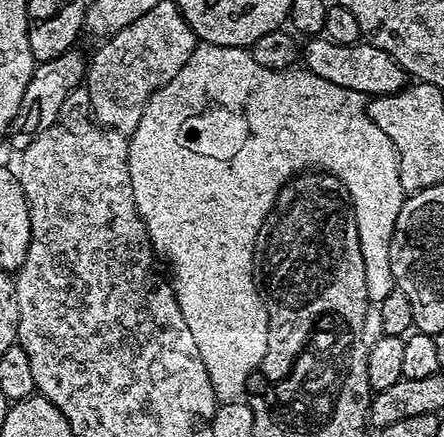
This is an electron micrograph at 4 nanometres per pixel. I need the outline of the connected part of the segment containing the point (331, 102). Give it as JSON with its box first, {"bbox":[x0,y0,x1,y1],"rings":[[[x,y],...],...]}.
{"bbox":[128,43,406,401],"rings":[[[200,43],[194,49],[190,61],[178,69],[178,73],[166,85],[162,85],[150,97],[144,106],[142,121],[138,121],[138,129],[134,129],[128,139],[128,164],[130,165],[130,185],[134,185],[134,205],[136,212],[148,230],[148,240],[152,242],[153,252],[157,256],[165,255],[172,266],[171,278],[176,288],[176,300],[182,309],[182,317],[186,317],[186,325],[190,325],[190,333],[194,337],[194,345],[198,345],[198,353],[202,357],[202,365],[206,365],[206,373],[210,373],[210,385],[214,385],[217,400],[236,401],[241,398],[244,390],[247,392],[248,378],[259,368],[262,357],[266,353],[268,340],[268,314],[264,308],[264,296],[256,281],[256,238],[260,227],[268,219],[272,206],[280,190],[289,179],[315,169],[324,173],[334,169],[334,174],[348,191],[352,201],[352,212],[358,225],[358,241],[362,245],[362,261],[366,265],[366,285],[368,297],[373,304],[379,305],[382,300],[396,287],[396,282],[390,269],[390,241],[394,237],[394,225],[398,221],[398,213],[402,209],[406,192],[402,189],[400,180],[400,158],[386,133],[374,125],[368,115],[368,103],[362,93],[354,89],[342,89],[342,85],[334,85],[331,81],[315,78],[306,69],[289,69],[275,71],[266,69],[254,61],[251,50],[242,47],[219,47],[209,43]]]}

